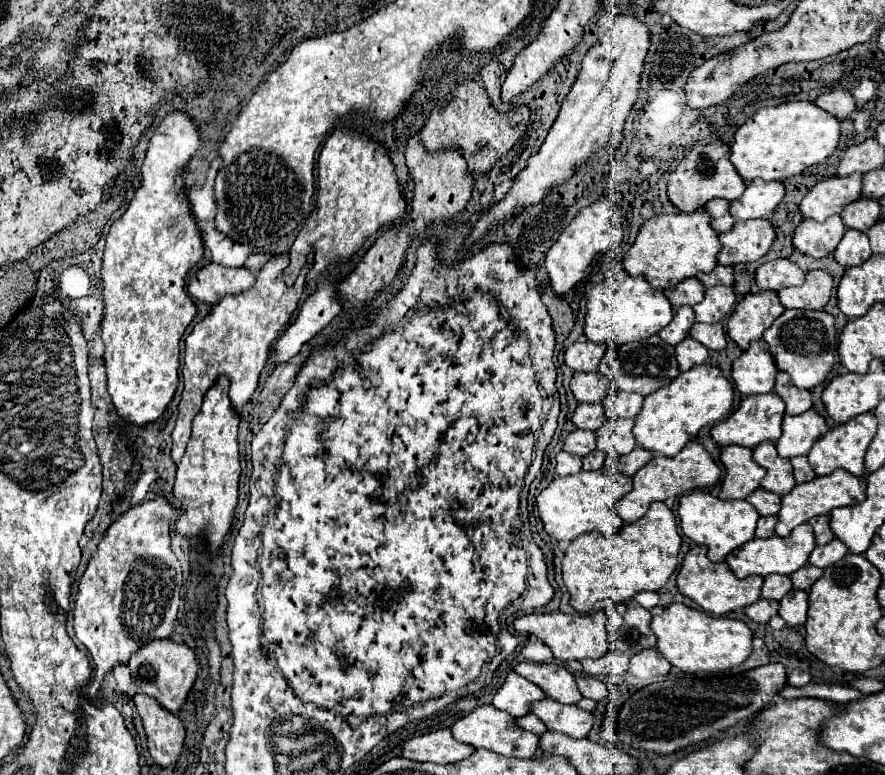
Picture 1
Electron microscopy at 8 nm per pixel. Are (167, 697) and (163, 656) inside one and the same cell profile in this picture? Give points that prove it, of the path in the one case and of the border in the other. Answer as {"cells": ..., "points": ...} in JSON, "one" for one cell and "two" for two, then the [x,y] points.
{"cells":"one","points":[[162,677]]}

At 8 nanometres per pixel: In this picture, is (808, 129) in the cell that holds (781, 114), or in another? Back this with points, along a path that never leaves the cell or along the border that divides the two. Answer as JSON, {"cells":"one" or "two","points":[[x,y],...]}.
{"cells":"one","points":[[800,127]]}

